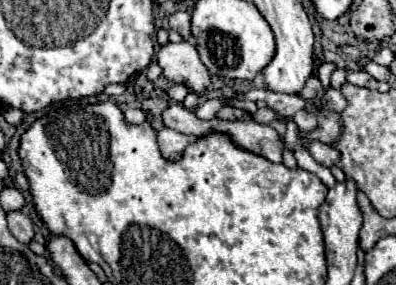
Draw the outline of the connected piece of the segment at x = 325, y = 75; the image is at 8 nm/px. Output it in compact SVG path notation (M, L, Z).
M322 62L318 67L317 77L321 81L325 90L331 86L331 75L335 68L335 64L328 62Z

